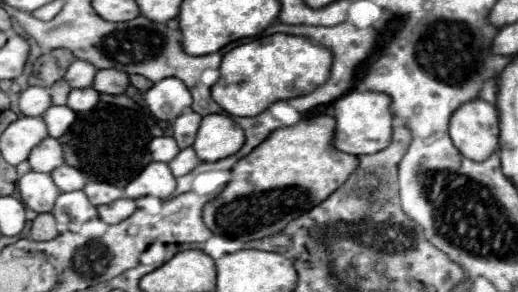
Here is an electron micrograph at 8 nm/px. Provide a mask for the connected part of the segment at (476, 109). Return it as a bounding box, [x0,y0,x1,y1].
[450,99,498,161]

